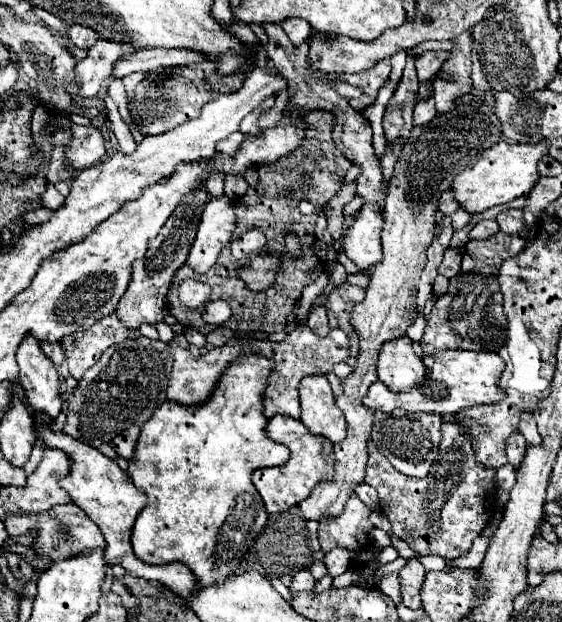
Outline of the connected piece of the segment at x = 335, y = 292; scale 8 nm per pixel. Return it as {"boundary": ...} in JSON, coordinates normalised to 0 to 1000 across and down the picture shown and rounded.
{"boundary":[[[600,458],[589,465],[582,474],[582,506],[585,506],[585,526],[603,526],[610,529],[621,542],[632,535],[621,513],[625,513],[625,497],[646,484],[646,465],[625,465],[625,458]]]}

